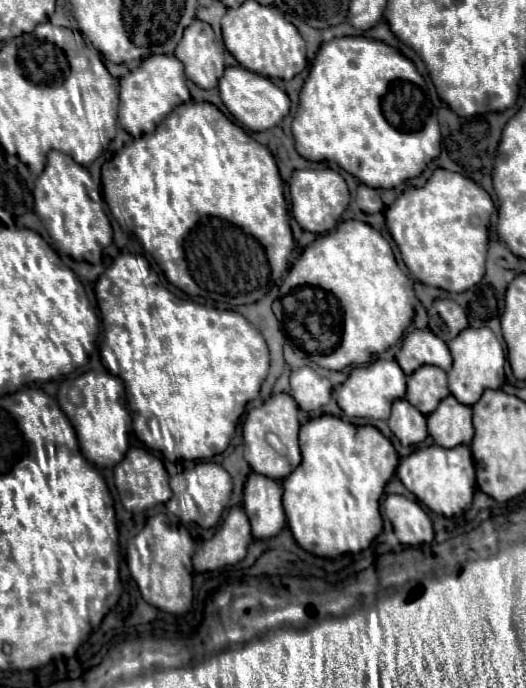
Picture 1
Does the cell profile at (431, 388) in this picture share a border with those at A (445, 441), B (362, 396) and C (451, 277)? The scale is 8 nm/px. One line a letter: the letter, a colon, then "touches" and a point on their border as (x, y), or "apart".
A: touches (439, 403)
B: touches (406, 386)
C: apart

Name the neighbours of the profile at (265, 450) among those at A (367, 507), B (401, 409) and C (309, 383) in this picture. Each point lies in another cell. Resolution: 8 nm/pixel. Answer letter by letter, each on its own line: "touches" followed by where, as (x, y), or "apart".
A: touches (300, 452)
B: apart
C: touches (296, 403)

